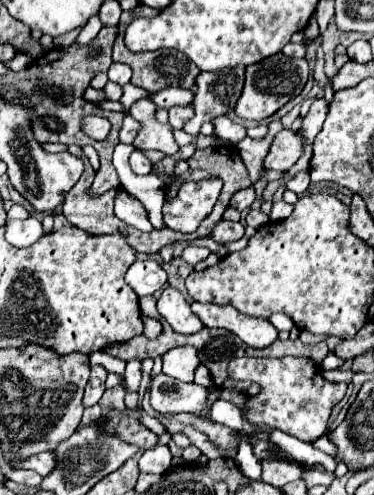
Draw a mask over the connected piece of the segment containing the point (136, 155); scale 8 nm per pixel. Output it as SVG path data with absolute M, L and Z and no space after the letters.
M134 150L130 154L130 166L136 174L150 174L152 172L152 162L140 150Z

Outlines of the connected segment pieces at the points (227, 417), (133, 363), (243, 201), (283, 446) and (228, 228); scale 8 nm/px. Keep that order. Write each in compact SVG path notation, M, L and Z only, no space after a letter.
M216 400L214 406L212 406L212 420L218 422L218 424L224 424L232 430L238 430L238 432L248 432L248 434L254 433L256 426L249 422L242 420L242 414L240 410L232 404L232 402L226 402L226 400Z
M130 360L126 364L126 372L124 372L124 378L126 378L126 386L128 390L138 390L138 382L142 378L142 362L140 360Z
M244 188L244 190L240 190L240 192L236 192L234 196L232 196L232 200L230 200L230 208L236 208L238 212L242 212L242 210L246 210L246 208L250 208L250 204L254 202L254 188Z
M272 430L270 439L286 456L298 463L306 466L320 464L323 465L329 475L334 474L337 465L336 460L314 448L310 443L300 441L280 430Z
M222 220L220 226L216 226L216 230L212 232L212 238L218 244L228 244L240 240L242 236L244 236L244 226L240 222L226 222L226 220Z

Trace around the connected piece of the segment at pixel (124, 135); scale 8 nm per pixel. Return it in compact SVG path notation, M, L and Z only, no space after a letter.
M126 114L126 116L124 116L124 124L122 124L122 128L120 128L120 142L122 142L122 144L132 144L132 140L134 140L136 134L138 134L138 130L140 130L140 124L138 124L130 114Z

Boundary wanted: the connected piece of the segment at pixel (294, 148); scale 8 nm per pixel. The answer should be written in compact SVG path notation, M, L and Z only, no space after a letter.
M280 130L270 146L270 152L264 160L264 166L268 170L278 170L278 172L286 172L290 170L296 160L302 154L302 140L296 132L292 130Z

